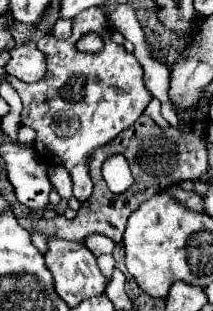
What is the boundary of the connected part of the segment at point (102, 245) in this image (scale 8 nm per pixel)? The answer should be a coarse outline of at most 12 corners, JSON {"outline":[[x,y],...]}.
{"outline":[[100,234],[88,236],[86,244],[96,256],[114,250],[114,242]]}

